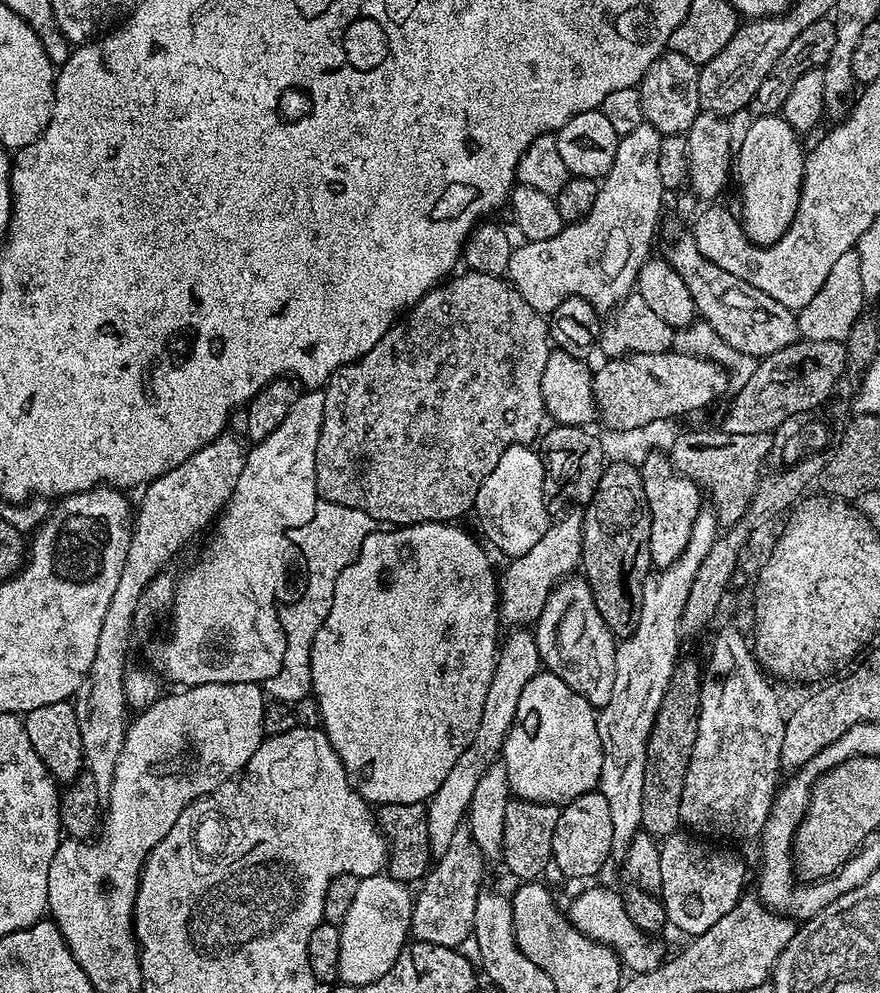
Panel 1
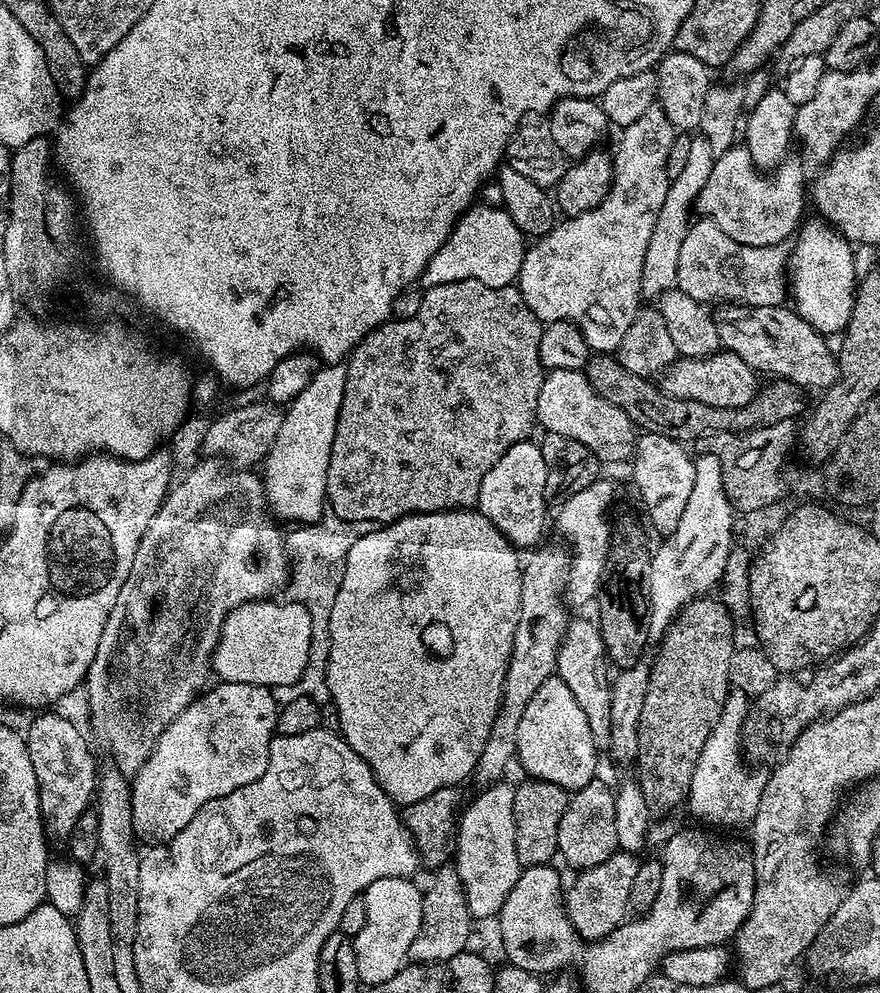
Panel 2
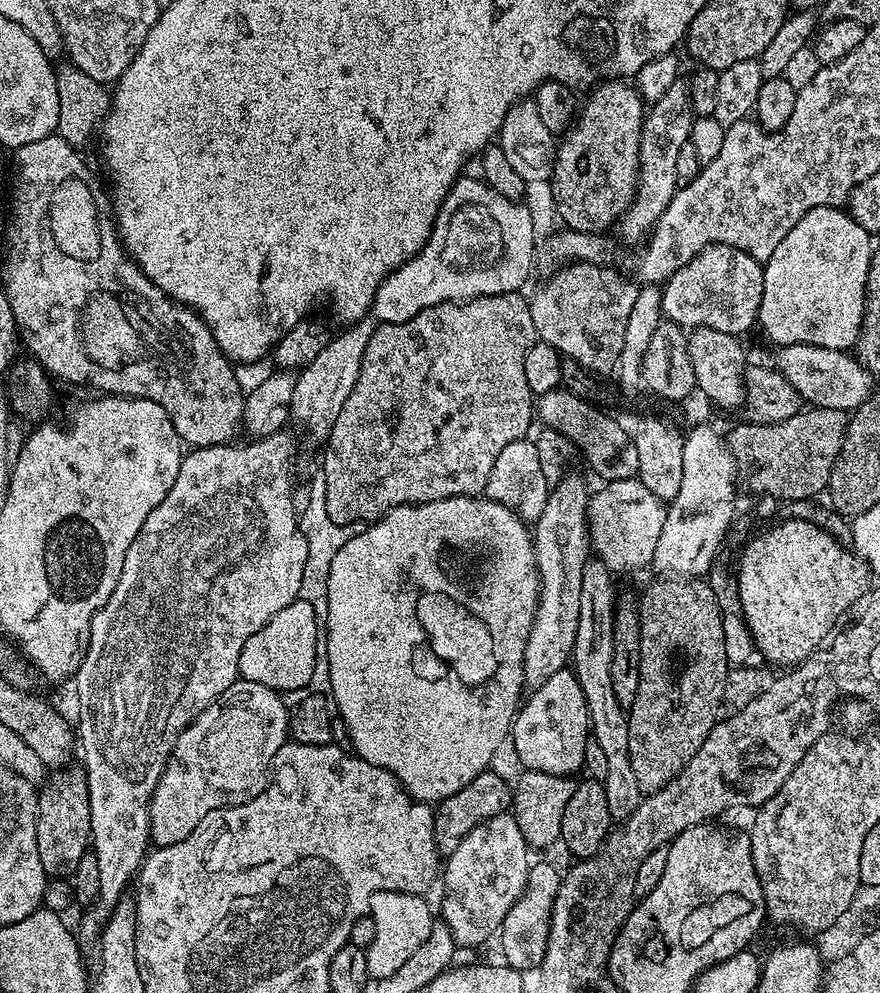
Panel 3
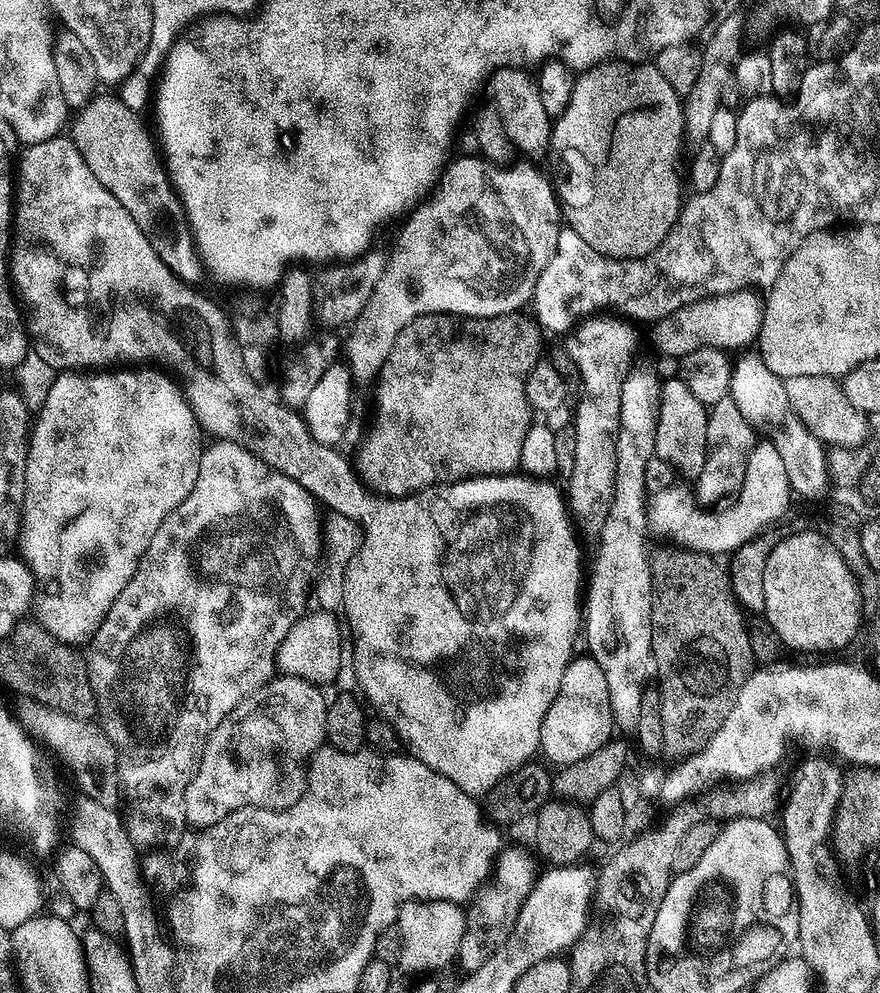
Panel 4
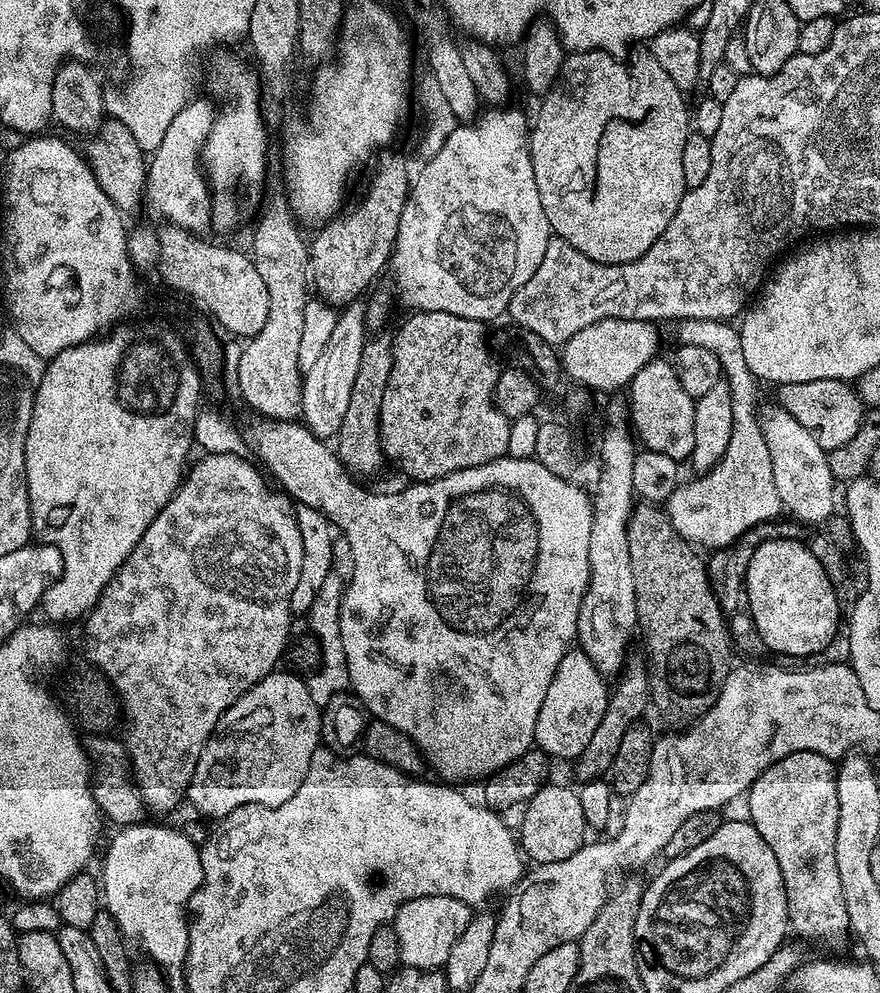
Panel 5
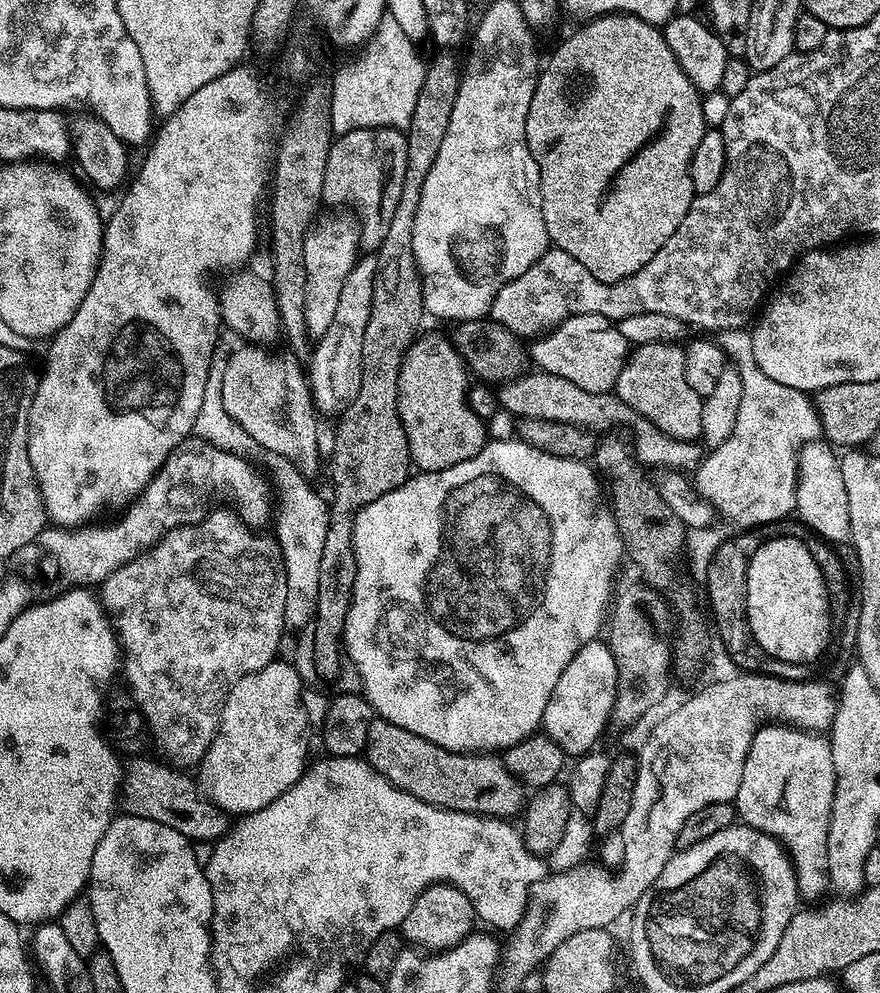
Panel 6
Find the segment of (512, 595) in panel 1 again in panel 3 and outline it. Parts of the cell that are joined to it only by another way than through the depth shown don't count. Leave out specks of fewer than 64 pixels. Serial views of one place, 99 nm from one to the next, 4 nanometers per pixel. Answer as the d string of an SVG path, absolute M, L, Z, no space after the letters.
M639 478L610 480L599 485L601 488L591 493L588 501L588 538L590 548L605 566L613 573L624 572L627 568L644 568L652 564L654 549L662 534L662 522L668 513L665 501L659 500Z

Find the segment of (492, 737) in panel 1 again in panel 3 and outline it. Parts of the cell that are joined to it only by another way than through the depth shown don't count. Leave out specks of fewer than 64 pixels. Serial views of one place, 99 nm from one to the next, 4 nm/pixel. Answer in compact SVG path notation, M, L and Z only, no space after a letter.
M569 474L562 478L549 491L546 510L534 521L532 545L536 555L536 573L540 576L540 597L536 607L536 617L526 642L524 655L524 687L528 690L541 688L546 678L554 678L554 674L565 671L566 665L573 659L575 635L578 634L579 599L582 597L583 568L590 559L590 541L588 538L588 501L590 487L577 474Z

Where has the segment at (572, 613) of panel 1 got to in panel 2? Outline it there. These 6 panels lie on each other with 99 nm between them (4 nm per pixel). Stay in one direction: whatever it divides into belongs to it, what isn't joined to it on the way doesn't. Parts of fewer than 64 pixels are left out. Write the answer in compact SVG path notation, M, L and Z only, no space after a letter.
M571 619L565 628L563 642L560 643L555 673L562 678L566 686L574 693L578 706L581 707L590 732L594 737L597 751L610 750L610 706L612 705L612 690L610 687L610 661L605 654L599 627L586 620Z

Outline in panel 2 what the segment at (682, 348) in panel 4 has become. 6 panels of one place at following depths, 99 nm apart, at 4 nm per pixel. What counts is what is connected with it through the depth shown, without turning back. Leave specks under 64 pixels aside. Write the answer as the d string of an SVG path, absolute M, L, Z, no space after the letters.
M700 218L688 225L688 233L682 241L675 287L705 306L725 304L775 308L785 303L784 296L786 300L786 265L789 260L787 243L746 246L734 242L734 238L712 220Z

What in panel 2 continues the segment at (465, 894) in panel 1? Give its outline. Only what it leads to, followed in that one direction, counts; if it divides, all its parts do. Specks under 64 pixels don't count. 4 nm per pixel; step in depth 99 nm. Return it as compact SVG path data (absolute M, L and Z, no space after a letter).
M445 866L435 873L429 888L423 889L422 924L414 942L410 942L408 960L418 964L437 964L454 958L469 947L474 919L464 897L463 884L455 867Z

